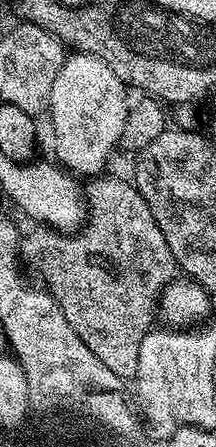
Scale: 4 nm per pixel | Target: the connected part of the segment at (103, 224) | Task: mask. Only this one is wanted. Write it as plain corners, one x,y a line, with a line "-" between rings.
99,175
86,182
85,196
89,206
89,216
82,229
69,234
58,232
50,227
35,227
35,230
28,237
26,234
22,238
21,257
29,269
29,264
31,264
32,270
30,269
30,272
42,282
47,292
55,296
55,301
61,307
61,311
65,311
65,319
69,319
69,327
73,327
73,331
77,331
81,343
85,343
85,347
89,347
89,350
93,351
94,355
97,355
97,358
101,359
109,367
109,370
113,371
114,375
131,379
134,378
137,371
137,354
141,352
141,339
145,339
145,335
151,332
156,324
159,298
162,297
163,290
176,280
177,266
173,259
173,251
169,251
169,243
165,243
165,235
161,235
161,227
157,227
157,219
153,219
153,211
149,211
149,203
145,203
145,199
134,184
130,180
122,181
119,177
103,176
107,175

